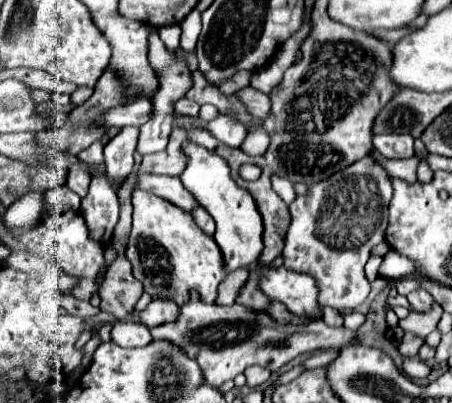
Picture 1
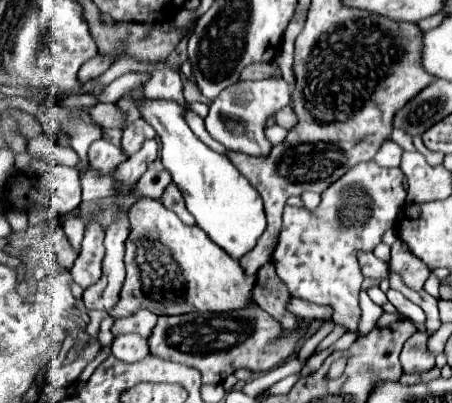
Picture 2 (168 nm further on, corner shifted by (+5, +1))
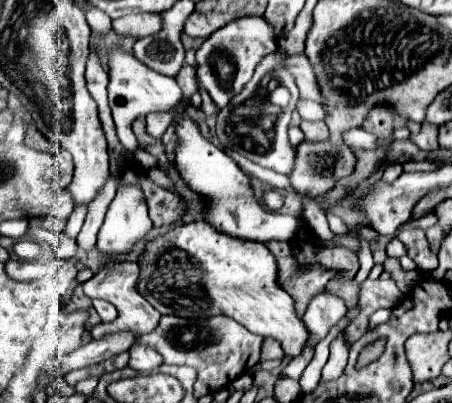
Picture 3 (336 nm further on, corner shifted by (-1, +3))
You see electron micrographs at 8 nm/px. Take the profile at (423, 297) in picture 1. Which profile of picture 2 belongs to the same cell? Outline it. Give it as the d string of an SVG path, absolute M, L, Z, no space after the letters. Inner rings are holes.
M396 240L392 244L392 258L390 258L390 266L394 272L398 272L404 280L404 284L416 292L422 290L426 278L430 276L430 268L418 260L406 244L402 244L402 240Z

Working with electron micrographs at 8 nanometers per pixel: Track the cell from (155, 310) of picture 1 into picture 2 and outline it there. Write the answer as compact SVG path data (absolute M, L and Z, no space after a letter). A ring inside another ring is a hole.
M138 310L134 316L128 318L120 318L112 324L112 336L122 336L122 334L140 334L144 338L150 336L154 324L156 324L156 314L146 312L146 310Z

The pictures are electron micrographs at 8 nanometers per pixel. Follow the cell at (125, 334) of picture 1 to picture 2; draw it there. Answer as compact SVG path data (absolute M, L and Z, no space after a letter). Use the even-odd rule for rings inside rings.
M130 334L130 336L118 336L118 338L114 338L114 342L112 342L112 354L118 360L122 360L122 362L132 364L132 362L140 362L142 358L146 358L150 354L150 350L148 350L146 338Z

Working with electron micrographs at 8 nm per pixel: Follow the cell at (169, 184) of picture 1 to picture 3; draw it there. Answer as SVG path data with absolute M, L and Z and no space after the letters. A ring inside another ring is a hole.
M92 300L92 306L96 308L96 312L100 314L102 322L110 322L116 318L116 308L110 304L110 302L104 302L104 300Z

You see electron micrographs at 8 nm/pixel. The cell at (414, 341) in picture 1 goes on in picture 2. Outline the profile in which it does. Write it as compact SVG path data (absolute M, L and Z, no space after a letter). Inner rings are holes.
M416 332L410 336L400 353L403 371L408 374L422 374L434 368L434 354L428 350L428 334Z

